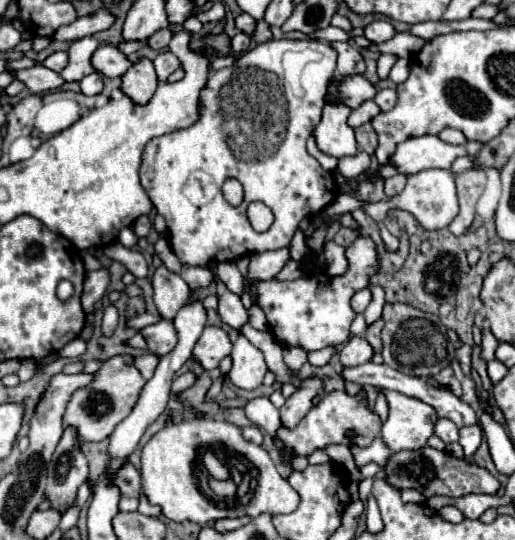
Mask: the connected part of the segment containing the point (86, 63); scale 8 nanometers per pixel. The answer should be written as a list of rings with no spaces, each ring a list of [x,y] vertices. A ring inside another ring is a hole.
[[[84,37],[80,41],[74,41],[68,49],[68,55],[70,55],[70,61],[68,65],[60,71],[60,77],[62,79],[68,79],[68,81],[80,81],[84,75],[92,73],[92,65],[90,65],[90,55],[98,49],[98,41],[94,37]]]

